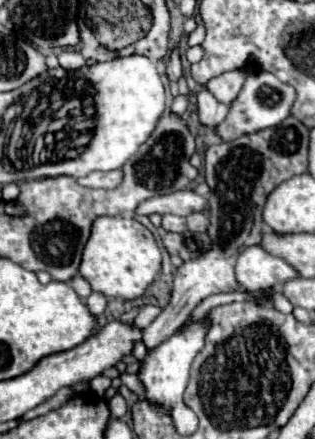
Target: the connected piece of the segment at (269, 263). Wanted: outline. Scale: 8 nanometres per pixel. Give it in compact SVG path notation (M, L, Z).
M261 246L245 248L235 266L235 278L245 290L261 290L269 286L281 286L295 278L297 272L281 258L267 254Z

